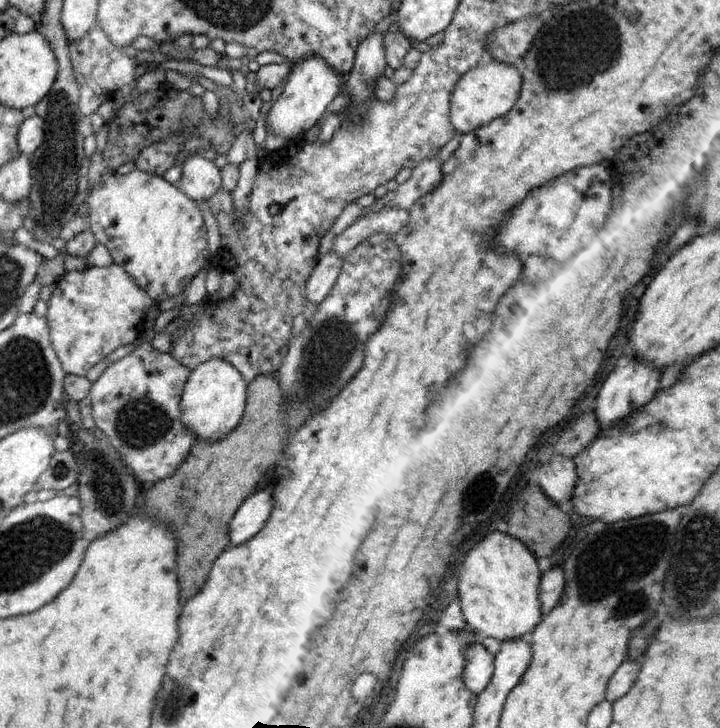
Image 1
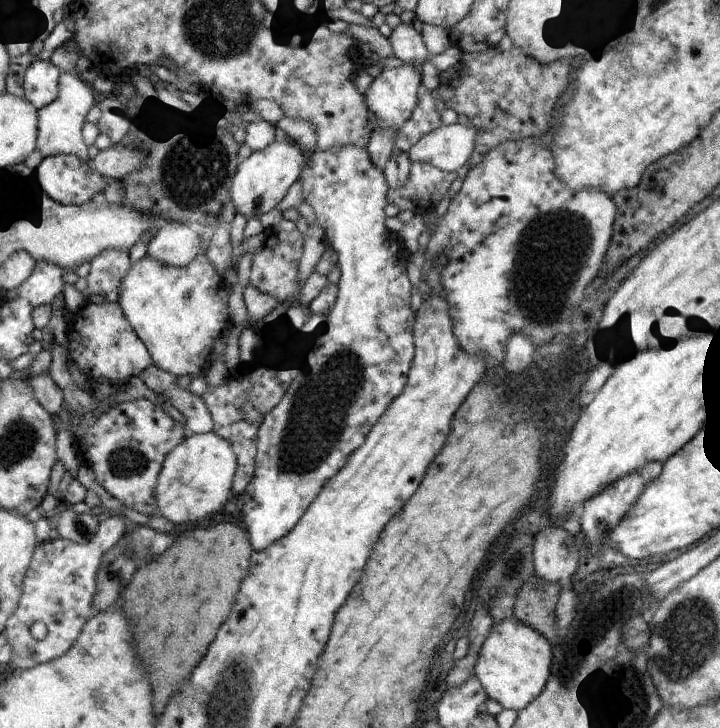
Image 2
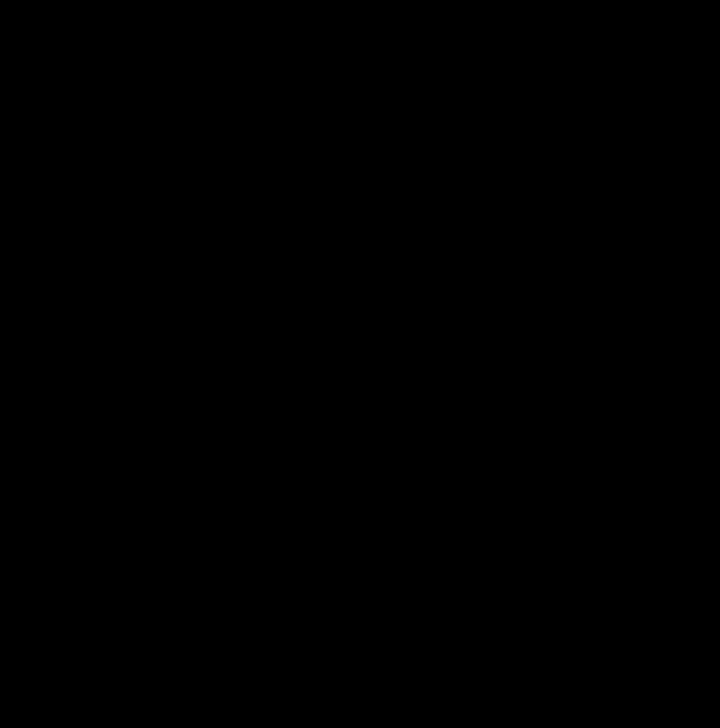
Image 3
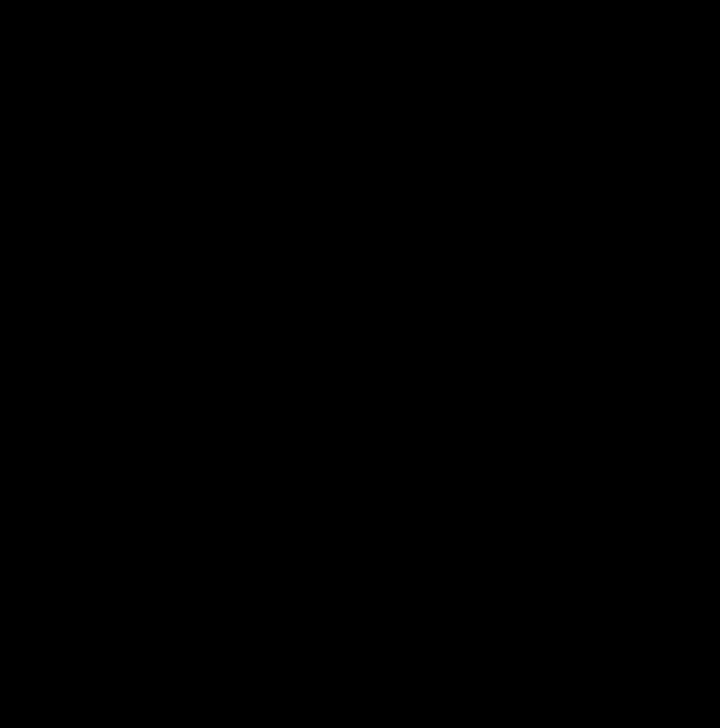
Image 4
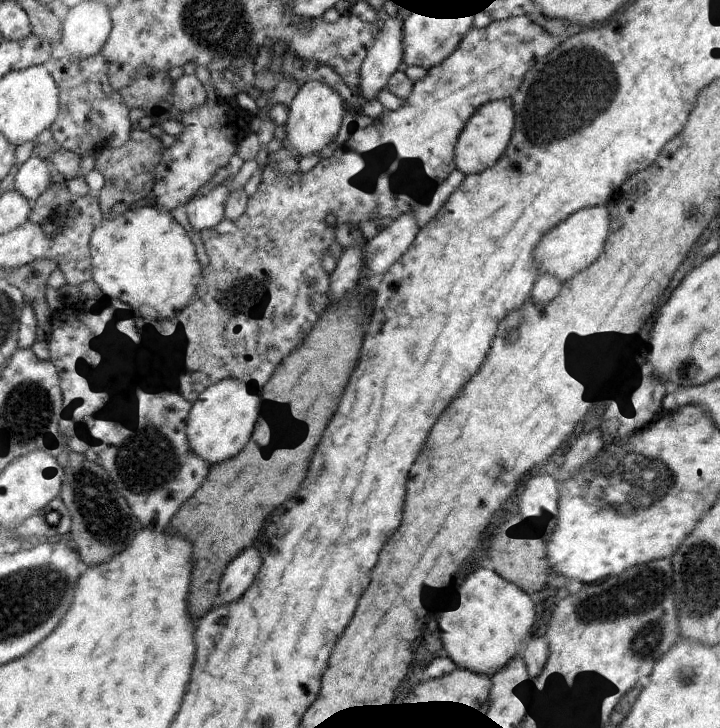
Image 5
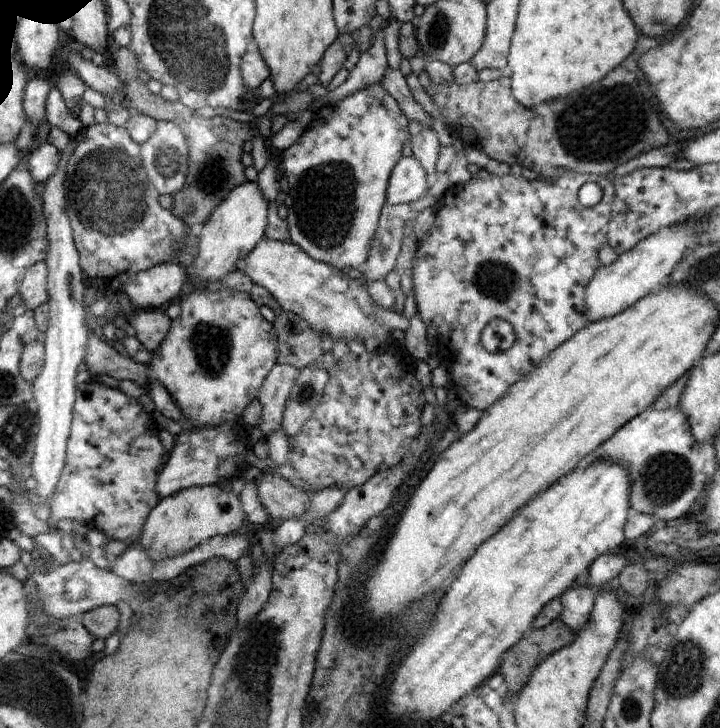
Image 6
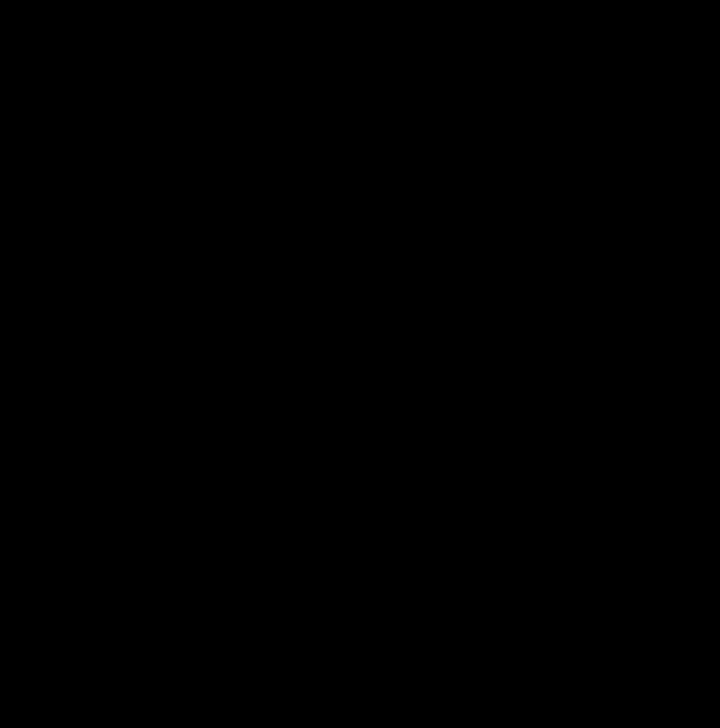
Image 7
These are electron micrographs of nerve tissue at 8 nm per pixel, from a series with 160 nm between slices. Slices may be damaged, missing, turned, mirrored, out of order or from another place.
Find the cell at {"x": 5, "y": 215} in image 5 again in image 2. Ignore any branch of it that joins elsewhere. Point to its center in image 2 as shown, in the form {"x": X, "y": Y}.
{"x": 16, "y": 272}

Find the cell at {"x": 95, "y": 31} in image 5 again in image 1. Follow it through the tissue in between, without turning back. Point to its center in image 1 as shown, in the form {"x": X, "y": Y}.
{"x": 79, "y": 9}

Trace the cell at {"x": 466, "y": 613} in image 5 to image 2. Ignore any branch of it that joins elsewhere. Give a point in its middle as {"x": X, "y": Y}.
{"x": 515, "y": 662}

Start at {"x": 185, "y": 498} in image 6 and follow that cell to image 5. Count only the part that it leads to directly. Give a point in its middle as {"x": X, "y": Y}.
{"x": 223, "y": 418}

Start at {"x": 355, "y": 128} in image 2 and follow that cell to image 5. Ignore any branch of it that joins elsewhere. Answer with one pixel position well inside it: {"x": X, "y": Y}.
{"x": 167, "y": 8}

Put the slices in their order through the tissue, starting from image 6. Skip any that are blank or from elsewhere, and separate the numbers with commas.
6, 2, 1, 5

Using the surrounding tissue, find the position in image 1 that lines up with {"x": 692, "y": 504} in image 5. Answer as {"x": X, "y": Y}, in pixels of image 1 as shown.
{"x": 699, "y": 455}

